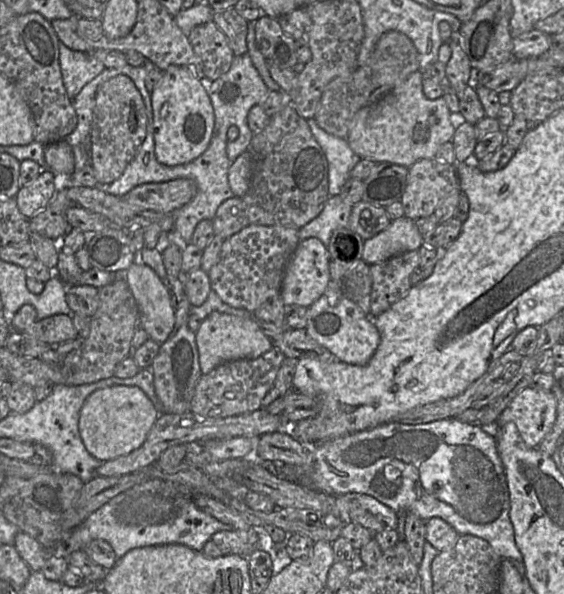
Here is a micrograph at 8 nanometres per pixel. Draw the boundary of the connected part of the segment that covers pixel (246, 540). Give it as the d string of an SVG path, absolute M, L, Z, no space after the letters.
M256 529L218 531L211 538L222 555L238 555L240 557L249 558L250 555L259 548L259 536Z

